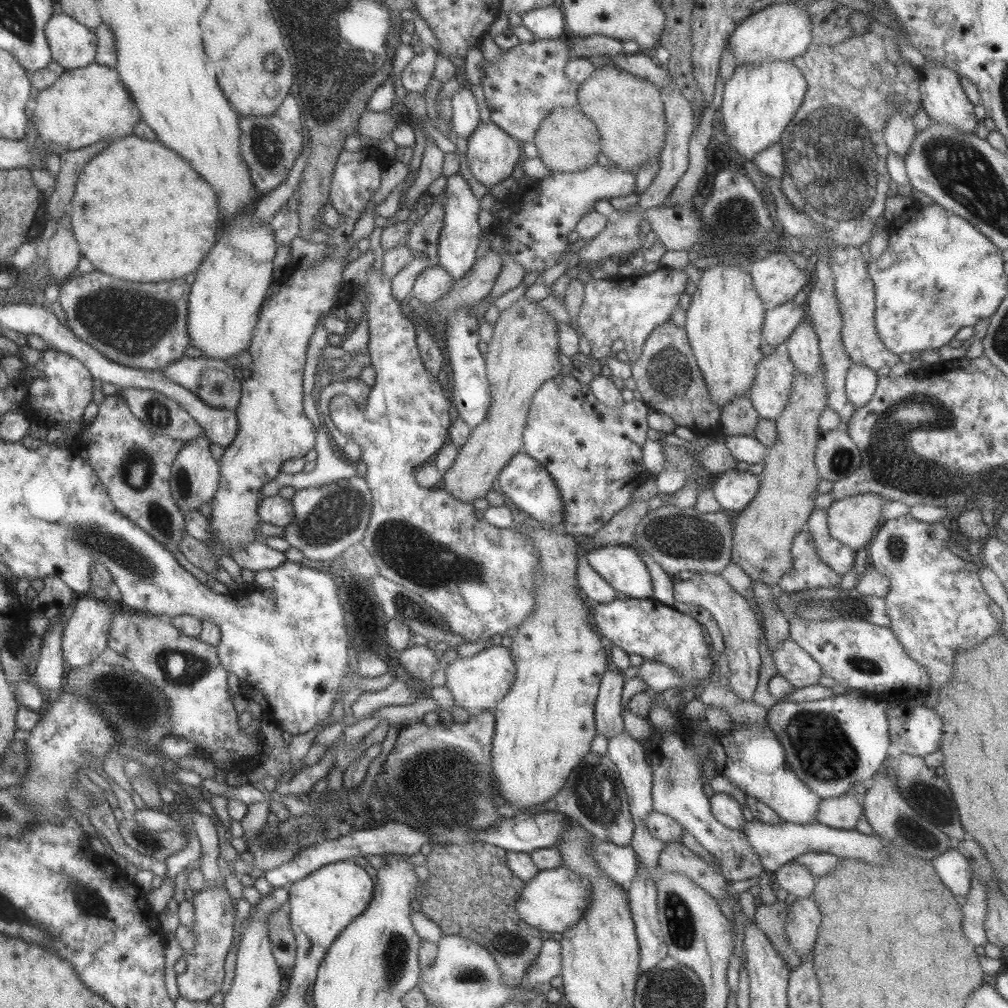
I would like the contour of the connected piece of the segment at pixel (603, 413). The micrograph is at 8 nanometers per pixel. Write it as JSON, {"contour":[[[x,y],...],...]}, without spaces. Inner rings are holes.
{"contour":[[[557,375],[533,393],[524,429],[522,452],[536,460],[550,475],[559,489],[563,504],[564,522],[561,529],[572,536],[596,534],[596,530],[625,508],[631,493],[651,475],[642,465],[642,446],[648,424],[646,414],[650,408],[643,402],[632,399],[619,408],[601,404],[588,385],[577,382],[570,375]]]}

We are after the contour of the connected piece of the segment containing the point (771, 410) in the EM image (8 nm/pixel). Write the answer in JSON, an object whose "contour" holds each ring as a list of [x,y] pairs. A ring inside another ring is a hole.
{"contour":[[[778,344],[771,354],[763,357],[755,372],[748,397],[759,418],[774,421],[788,403],[795,372],[786,344]]]}

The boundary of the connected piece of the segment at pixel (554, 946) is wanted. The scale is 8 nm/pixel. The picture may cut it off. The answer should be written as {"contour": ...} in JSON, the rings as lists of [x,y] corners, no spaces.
{"contour":[[[551,937],[542,942],[540,951],[529,966],[523,979],[527,986],[537,986],[543,982],[549,983],[553,976],[560,976],[560,941]]]}

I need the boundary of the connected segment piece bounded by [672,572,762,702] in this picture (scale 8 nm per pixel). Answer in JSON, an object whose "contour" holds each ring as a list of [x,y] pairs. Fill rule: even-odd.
{"contour":[[[699,572],[687,580],[674,579],[674,600],[683,604],[700,608],[709,612],[715,620],[722,636],[724,653],[729,668],[730,690],[741,701],[753,701],[753,695],[758,681],[759,664],[757,661],[757,644],[761,636],[762,620],[751,609],[751,602],[737,593],[719,574]]]}

